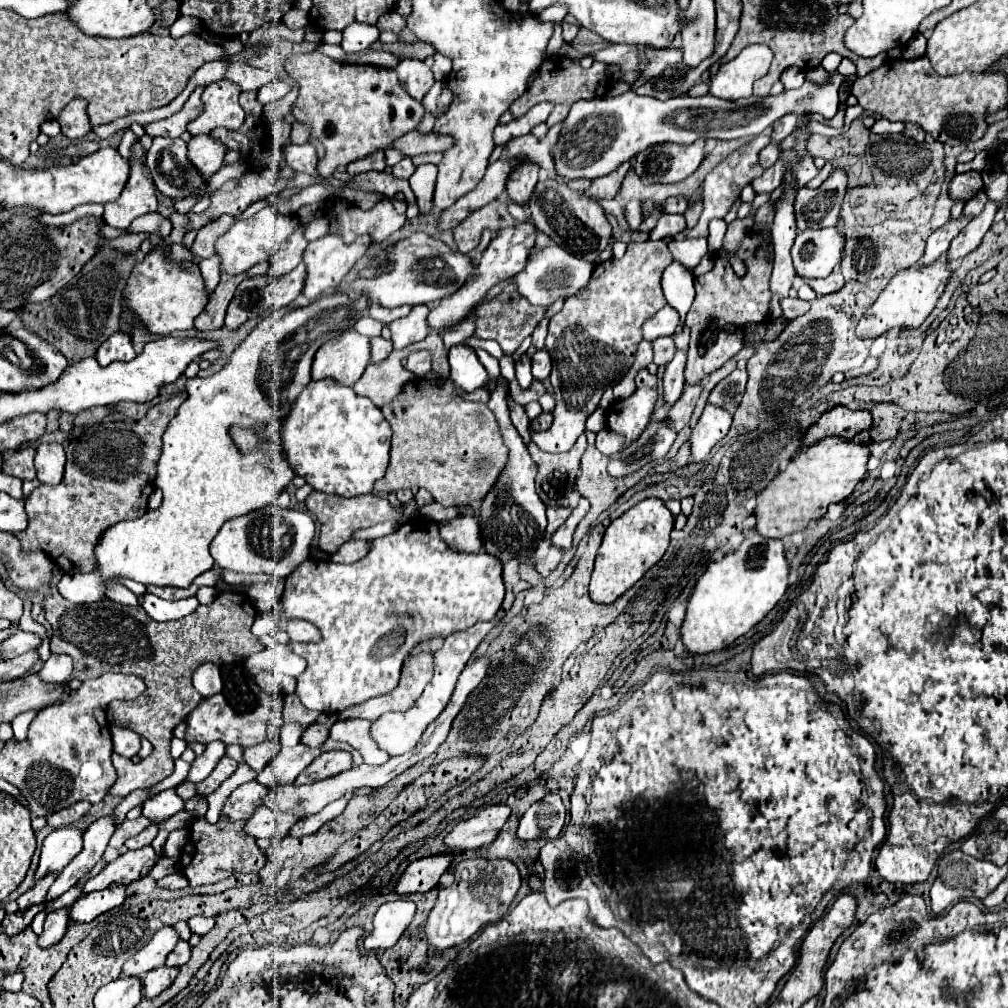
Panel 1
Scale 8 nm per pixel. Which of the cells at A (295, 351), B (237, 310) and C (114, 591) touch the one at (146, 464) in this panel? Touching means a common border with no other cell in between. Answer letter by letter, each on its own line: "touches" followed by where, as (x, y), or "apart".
A: touches (97, 544)
B: apart
C: apart

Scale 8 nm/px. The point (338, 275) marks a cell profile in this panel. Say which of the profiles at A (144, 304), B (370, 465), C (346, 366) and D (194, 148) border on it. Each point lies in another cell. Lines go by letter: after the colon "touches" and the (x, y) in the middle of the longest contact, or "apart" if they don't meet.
A: apart
B: apart
C: apart
D: apart

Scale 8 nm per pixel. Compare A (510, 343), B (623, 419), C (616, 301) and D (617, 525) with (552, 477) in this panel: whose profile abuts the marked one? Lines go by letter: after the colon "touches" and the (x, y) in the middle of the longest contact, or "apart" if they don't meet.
A: apart
B: apart
C: touches (556, 452)
D: apart

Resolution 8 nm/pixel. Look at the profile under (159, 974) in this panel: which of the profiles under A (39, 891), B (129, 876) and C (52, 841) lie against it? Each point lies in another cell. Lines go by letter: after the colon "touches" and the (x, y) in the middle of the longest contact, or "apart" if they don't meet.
A: apart
B: apart
C: apart

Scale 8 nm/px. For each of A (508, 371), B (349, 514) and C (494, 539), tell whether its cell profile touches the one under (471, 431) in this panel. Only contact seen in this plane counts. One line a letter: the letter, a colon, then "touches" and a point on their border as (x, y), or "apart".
A: apart
B: touches (379, 494)
C: touches (505, 445)

